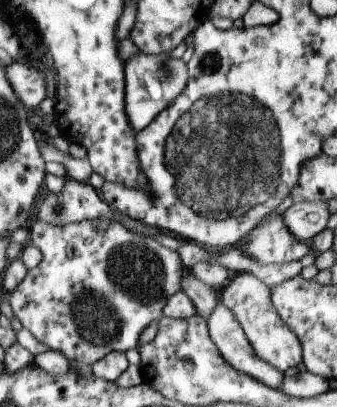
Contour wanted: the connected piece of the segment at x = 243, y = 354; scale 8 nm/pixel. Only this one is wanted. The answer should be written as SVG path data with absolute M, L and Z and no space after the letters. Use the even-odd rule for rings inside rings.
M218 301L217 308L211 312L211 316L207 318L206 321L209 334L213 342L217 345L221 356L223 356L237 372L243 372L243 374L247 374L247 376L250 376L253 380L257 380L257 382L261 382L261 384L265 384L265 386L270 386L274 389L278 389L279 386L283 384L285 372L277 370L277 368L269 364L269 362L265 362L257 357L253 346L251 346L249 340L247 340L247 336L245 336L241 324L239 324L237 318L233 316L233 312L221 304L221 301Z

